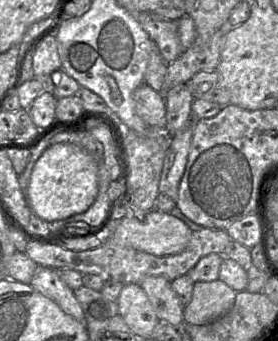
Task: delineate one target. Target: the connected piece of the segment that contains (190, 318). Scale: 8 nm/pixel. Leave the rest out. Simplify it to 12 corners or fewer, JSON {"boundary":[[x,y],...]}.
{"boundary":[[220,280],[195,282],[186,325],[205,325],[232,308]]}

